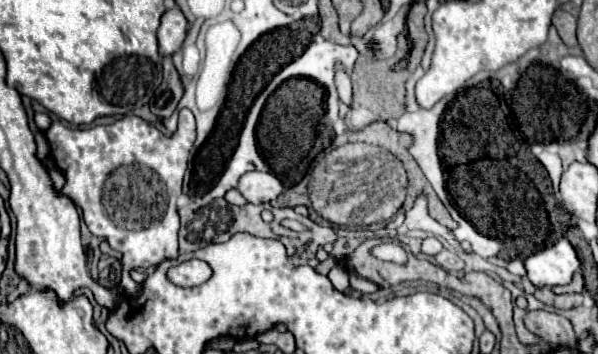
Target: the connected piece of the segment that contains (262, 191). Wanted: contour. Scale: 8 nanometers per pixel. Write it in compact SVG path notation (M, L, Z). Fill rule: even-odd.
M251 171L239 179L237 189L249 203L261 205L261 203L273 201L283 191L283 185L273 173Z

